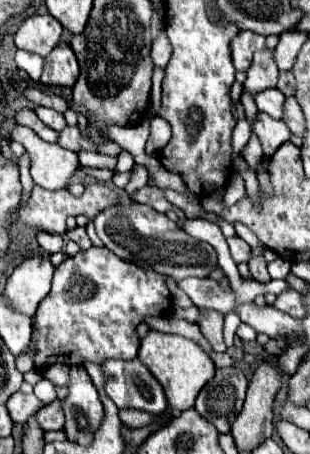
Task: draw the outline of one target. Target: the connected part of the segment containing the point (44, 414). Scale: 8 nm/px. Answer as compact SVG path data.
M54 401L46 407L42 407L36 413L36 421L40 425L40 429L50 431L50 429L62 429L64 427L64 413L60 409L60 401Z

